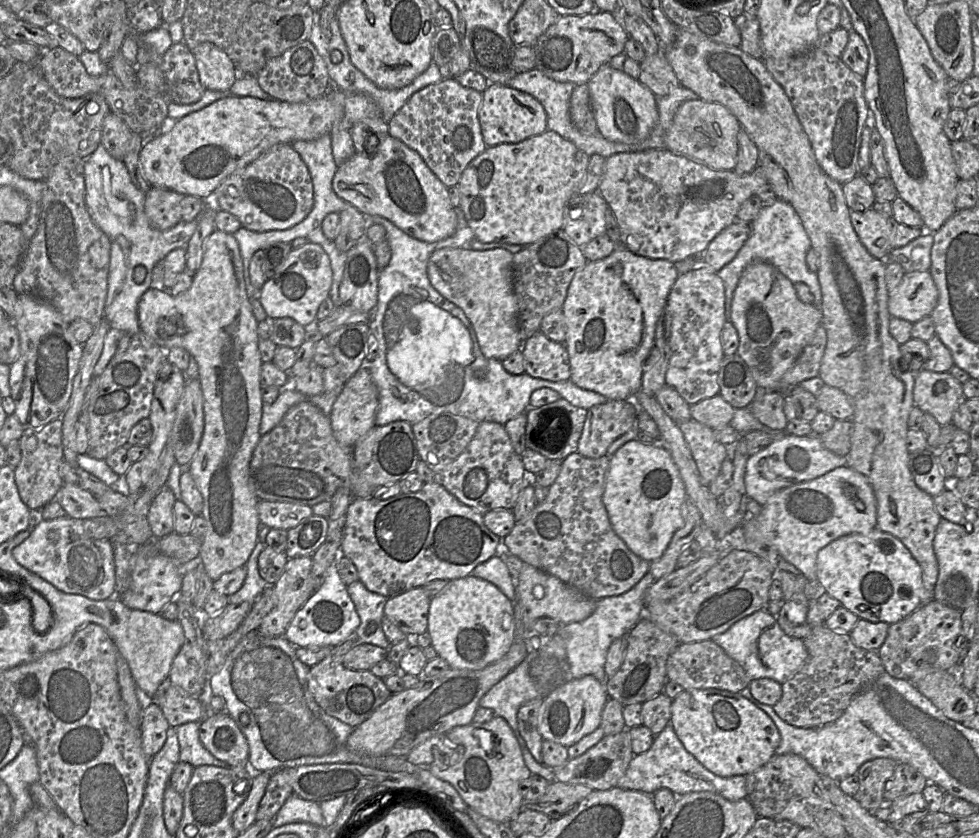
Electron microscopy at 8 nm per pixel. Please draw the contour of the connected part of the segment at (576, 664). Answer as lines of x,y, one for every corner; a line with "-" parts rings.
648,572
629,591
597,600
595,611
585,620
561,625
557,634
564,640
567,653
569,676
580,679
591,675
599,682
605,683
605,663
612,642
627,637
630,630
644,617
644,594
655,582

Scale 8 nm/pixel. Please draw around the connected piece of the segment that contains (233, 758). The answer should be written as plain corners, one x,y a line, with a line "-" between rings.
209,712
201,721
199,738
215,758
225,762
229,767
247,767
247,739
227,712

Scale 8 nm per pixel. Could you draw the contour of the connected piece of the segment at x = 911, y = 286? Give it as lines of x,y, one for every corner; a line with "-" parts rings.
929,271
905,272
900,284
889,292
888,310
891,317
912,324
930,316
938,302
938,289

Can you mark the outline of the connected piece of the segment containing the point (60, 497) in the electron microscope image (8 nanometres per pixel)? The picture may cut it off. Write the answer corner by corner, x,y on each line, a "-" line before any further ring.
64,483
55,496
66,515
75,519
91,519
104,515
97,497
76,484

